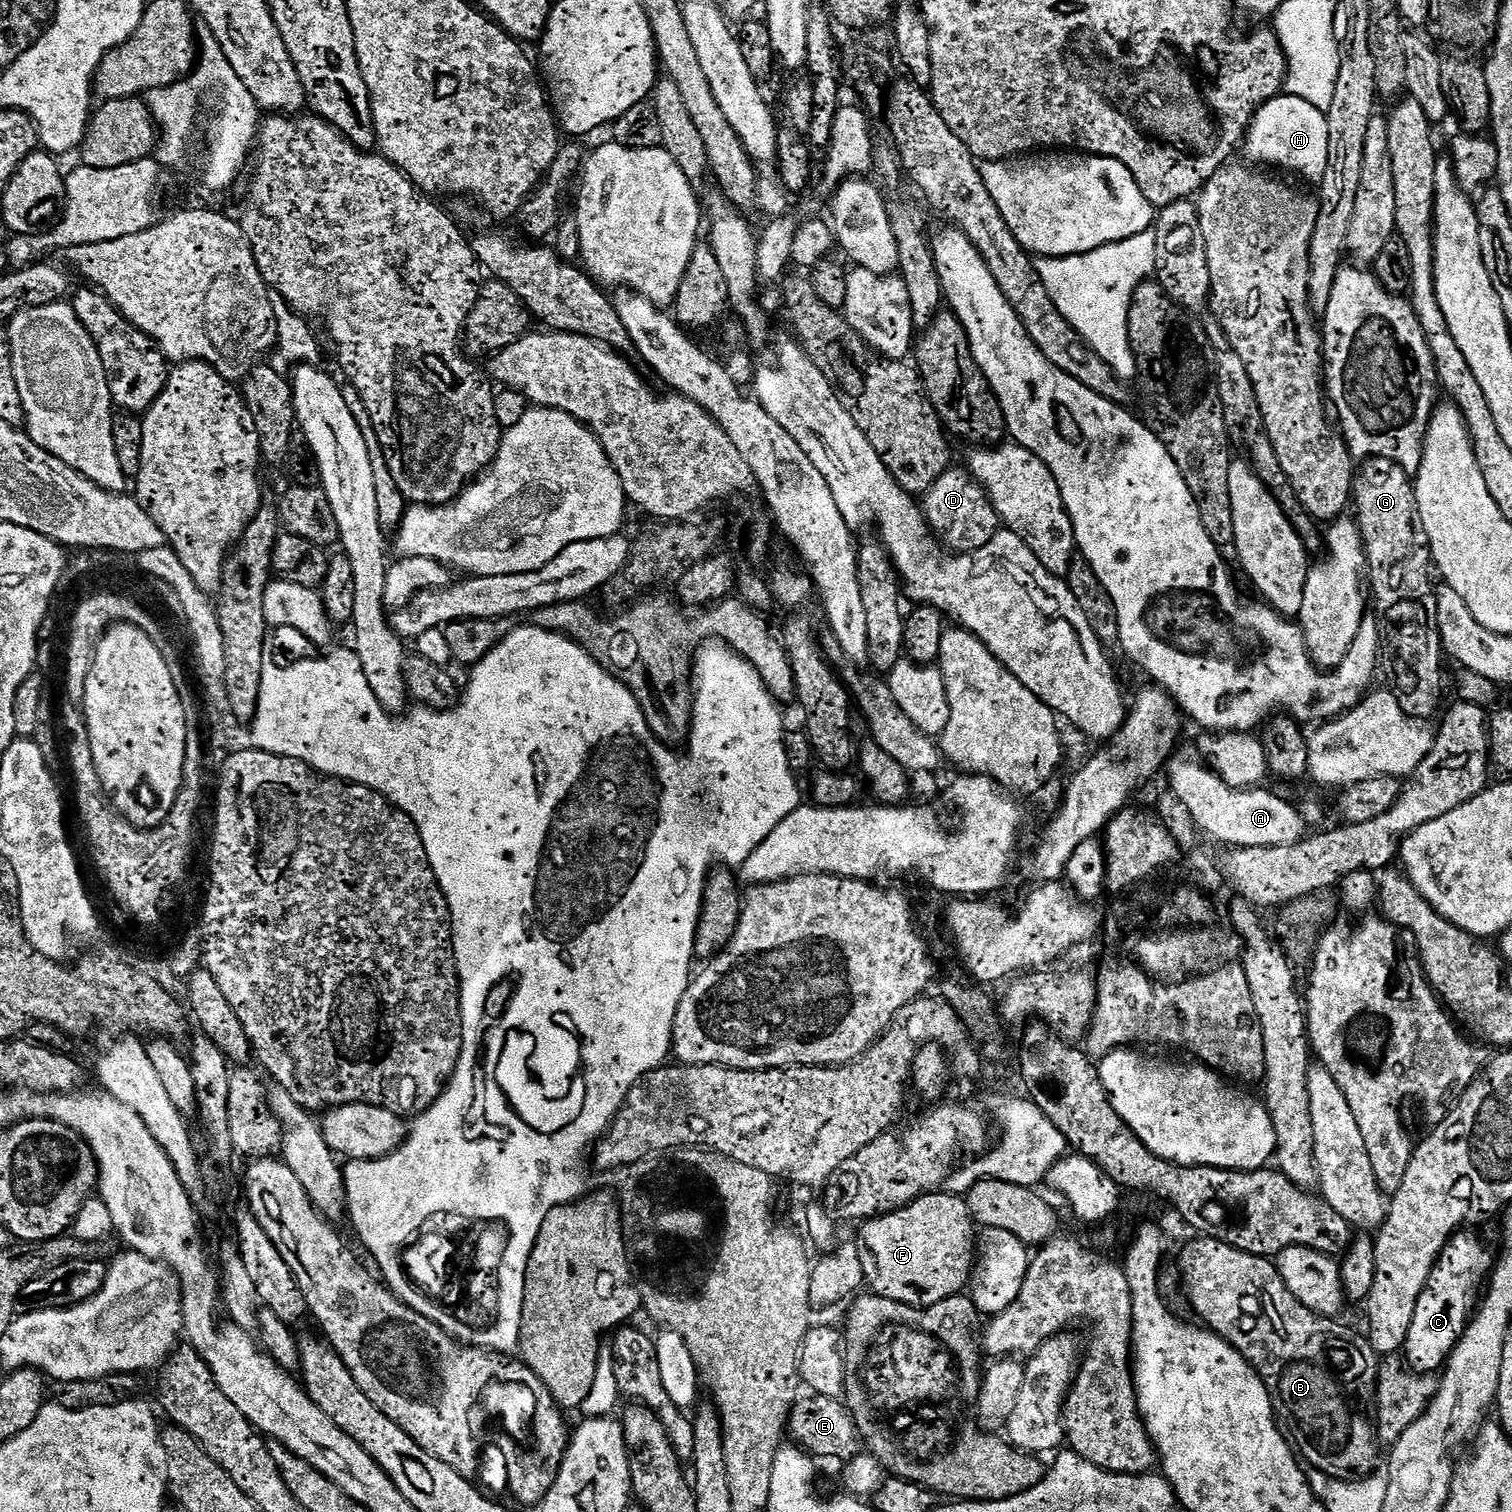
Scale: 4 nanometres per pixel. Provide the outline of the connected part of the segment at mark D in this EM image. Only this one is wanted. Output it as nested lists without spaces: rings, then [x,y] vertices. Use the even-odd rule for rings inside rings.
[[[949,467],[923,493],[922,507],[928,526],[938,537],[941,545],[947,546],[953,553],[977,552],[986,542],[990,542],[1001,531],[1000,515],[994,510],[984,487],[973,480],[963,467]]]

